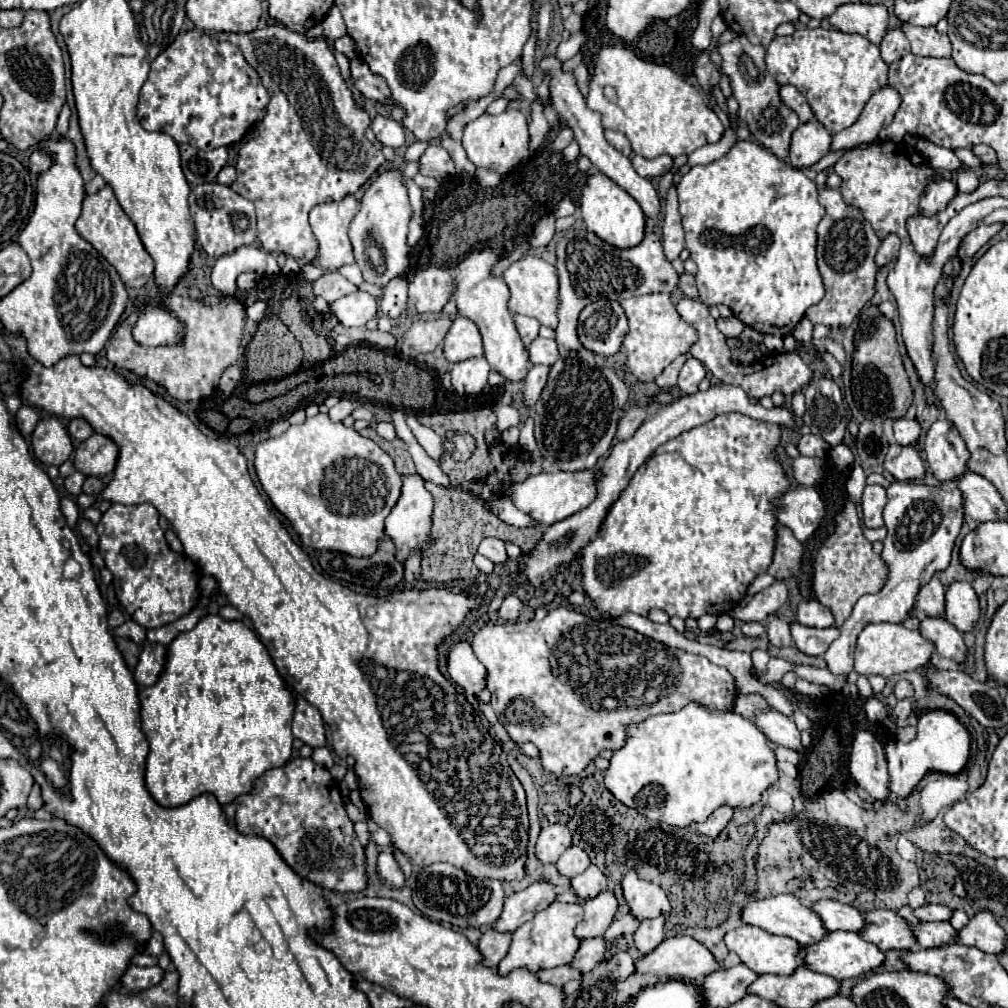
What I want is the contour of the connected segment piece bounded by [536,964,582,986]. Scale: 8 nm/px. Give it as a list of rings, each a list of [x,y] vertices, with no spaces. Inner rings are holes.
[[[564,964],[564,966],[558,966],[558,968],[550,968],[550,970],[542,970],[536,974],[540,980],[544,982],[550,982],[550,984],[556,984],[556,986],[564,986],[568,980],[574,980],[574,978],[580,978],[582,974],[578,972],[578,968],[574,968],[572,964]]]

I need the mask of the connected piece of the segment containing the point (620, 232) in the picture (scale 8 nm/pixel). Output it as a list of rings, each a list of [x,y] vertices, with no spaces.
[[[594,172],[588,178],[586,188],[582,190],[580,210],[582,210],[582,220],[586,222],[586,230],[594,232],[600,240],[608,242],[614,248],[634,248],[644,238],[646,220],[640,204],[626,190],[622,190],[616,182],[612,182],[608,176],[600,172]]]

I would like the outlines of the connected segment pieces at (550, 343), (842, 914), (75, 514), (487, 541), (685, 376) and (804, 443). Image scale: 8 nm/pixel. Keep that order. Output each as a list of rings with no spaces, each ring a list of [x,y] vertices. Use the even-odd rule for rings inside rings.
[[[538,336],[538,338],[530,344],[528,354],[530,354],[530,362],[532,362],[532,364],[552,366],[552,364],[558,360],[556,340],[552,340],[552,338],[540,338],[540,336]]]
[[[820,900],[810,906],[824,922],[824,928],[834,932],[834,930],[850,930],[850,932],[860,932],[866,922],[864,914],[858,908],[852,908],[842,902],[834,900]]]
[[[63,498],[60,501],[60,508],[68,526],[74,529],[80,518],[80,510],[75,501],[70,498]]]
[[[485,538],[477,551],[495,564],[499,564],[503,568],[507,567],[508,556],[503,541],[496,538]]]
[[[688,358],[686,364],[682,366],[680,370],[680,376],[678,376],[678,388],[682,394],[694,394],[698,392],[698,384],[700,380],[706,376],[706,368],[700,360],[696,358]]]
[[[806,434],[798,442],[798,450],[802,456],[826,456],[828,448],[830,448],[830,444],[826,444],[826,440],[822,440],[820,436],[814,436],[814,434]]]

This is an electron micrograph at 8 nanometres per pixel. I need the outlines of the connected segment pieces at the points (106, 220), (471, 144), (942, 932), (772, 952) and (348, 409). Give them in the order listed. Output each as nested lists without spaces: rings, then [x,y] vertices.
[[[108,184],[104,188],[100,188],[96,194],[88,194],[84,198],[82,214],[76,220],[76,230],[86,242],[90,242],[118,270],[118,274],[126,286],[140,288],[152,278],[154,262],[138,238],[136,226],[126,216],[126,212],[118,204],[118,200]]]
[[[506,108],[498,116],[482,114],[480,118],[468,122],[468,126],[464,128],[464,138],[462,138],[468,158],[476,166],[486,168],[486,170],[496,170],[500,174],[510,172],[512,168],[524,164],[530,158],[528,142],[530,142],[530,134],[528,134],[526,116],[520,110],[512,110],[512,108]]]
[[[920,922],[914,924],[912,930],[922,948],[940,948],[942,944],[954,942],[954,936],[958,936],[950,922]]]
[[[750,924],[740,926],[736,930],[730,930],[726,936],[726,946],[730,952],[736,952],[740,962],[744,962],[750,970],[754,970],[756,974],[784,974],[790,976],[794,974],[794,970],[802,964],[802,956],[806,956],[804,946],[800,946],[796,940],[786,938],[786,936],[776,936],[776,934],[768,934],[762,928],[754,928]]]
[[[340,398],[340,402],[336,406],[332,406],[328,414],[330,414],[332,422],[342,422],[352,412],[354,412],[354,402],[350,398]]]

